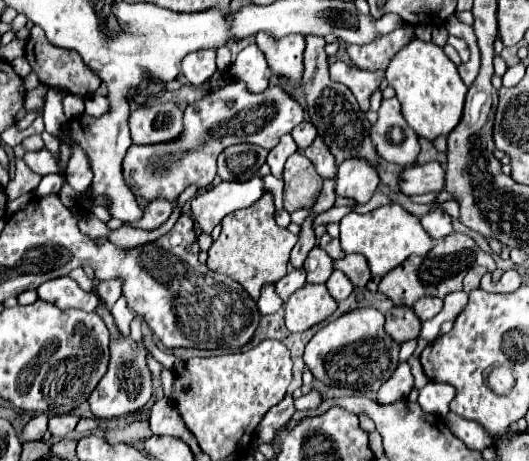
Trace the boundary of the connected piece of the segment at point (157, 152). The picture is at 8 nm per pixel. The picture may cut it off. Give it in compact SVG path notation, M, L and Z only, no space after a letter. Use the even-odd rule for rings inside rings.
M231 80L225 88L187 106L185 130L179 140L153 146L131 146L123 162L125 180L135 196L145 200L161 196L173 202L187 186L197 184L205 188L213 182L217 176L217 158L227 146L247 142L271 150L283 134L289 134L303 122L303 114L303 106L281 86L271 86L261 94L253 94L247 92L241 80ZM229 100L235 100L233 108L227 108Z

